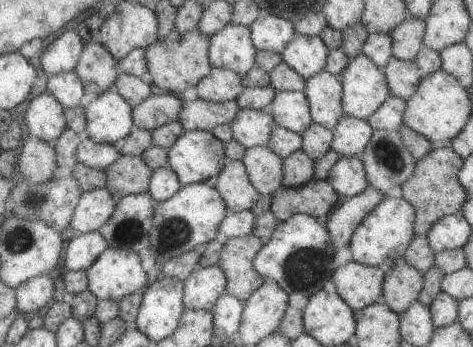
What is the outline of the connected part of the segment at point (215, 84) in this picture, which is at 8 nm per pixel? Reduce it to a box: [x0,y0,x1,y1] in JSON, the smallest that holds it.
[196,68,243,102]

